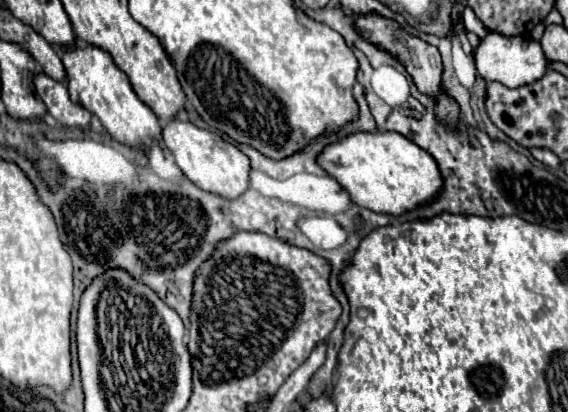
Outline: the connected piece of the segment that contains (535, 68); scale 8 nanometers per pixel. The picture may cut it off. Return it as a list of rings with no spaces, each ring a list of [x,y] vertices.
[[[488,32],[484,38],[480,38],[478,48],[474,48],[474,64],[476,64],[478,74],[486,82],[496,80],[496,82],[510,86],[510,88],[518,88],[522,84],[532,84],[532,82],[540,80],[548,70],[548,62],[544,58],[544,52],[538,42],[524,38],[524,36],[510,36],[508,38],[498,32]]]

